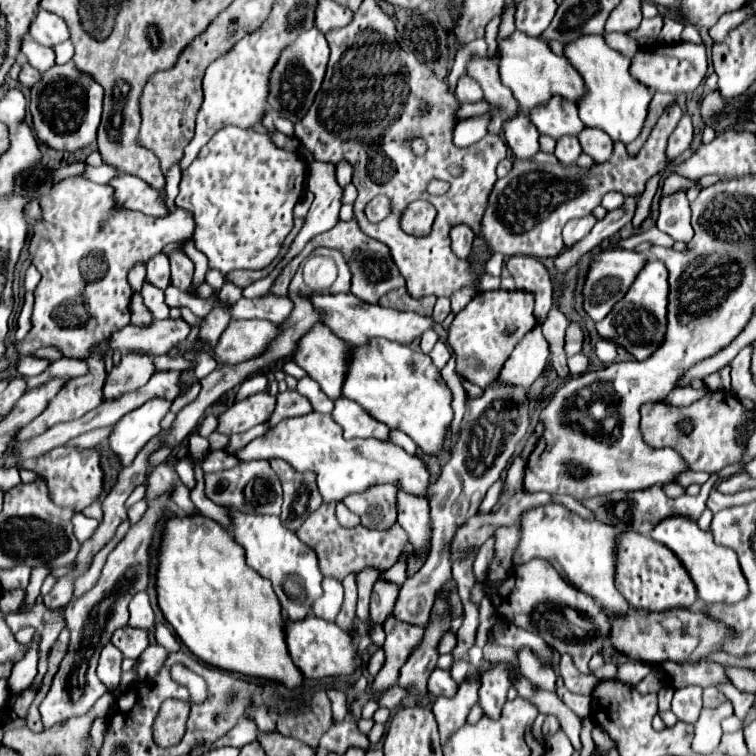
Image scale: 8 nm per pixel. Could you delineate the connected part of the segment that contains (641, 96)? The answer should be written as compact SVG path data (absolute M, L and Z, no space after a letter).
M582 36L576 42L566 44L564 52L572 66L582 74L588 88L588 94L578 102L580 120L590 128L604 130L614 142L630 144L636 140L648 116L652 94L644 84L630 76L630 58L612 50L602 36Z

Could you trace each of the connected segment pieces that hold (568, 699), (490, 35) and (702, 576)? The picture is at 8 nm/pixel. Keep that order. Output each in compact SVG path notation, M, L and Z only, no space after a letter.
M562 686L562 688L558 688L556 690L556 694L558 694L558 698L568 706L568 708L572 708L580 718L586 718L586 716L590 716L590 712L592 712L592 697L591 696L582 696L582 694L572 694L572 692L568 692L566 690L566 686Z
M497 16L494 19L492 19L486 26L485 39L486 42L488 43L488 52L487 52L488 58L491 58L494 55L494 52L496 52L497 48L496 36L500 22L501 22L501 17Z
M672 516L672 518L664 518L650 534L656 542L668 546L686 566L688 574L692 576L696 588L698 588L698 598L704 600L706 604L736 604L740 600L744 600L748 596L748 584L746 578L740 570L736 552L732 548L724 548L718 546L712 540L710 532L704 532L698 528L698 524L690 518L684 516Z

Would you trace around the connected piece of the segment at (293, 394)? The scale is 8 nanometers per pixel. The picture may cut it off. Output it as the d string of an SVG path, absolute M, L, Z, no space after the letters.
M286 390L277 395L276 410L272 412L272 418L268 420L270 426L276 426L284 418L294 418L294 416L304 416L310 414L314 408L310 401L298 394L296 391Z

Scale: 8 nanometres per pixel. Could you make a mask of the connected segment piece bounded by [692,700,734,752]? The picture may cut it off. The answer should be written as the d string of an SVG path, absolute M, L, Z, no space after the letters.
M726 700L724 704L720 704L714 710L702 710L696 726L696 734L694 734L694 742L692 742L692 750L694 752L714 752L720 744L722 738L722 728L720 722L726 716L732 716L734 708L732 702Z

